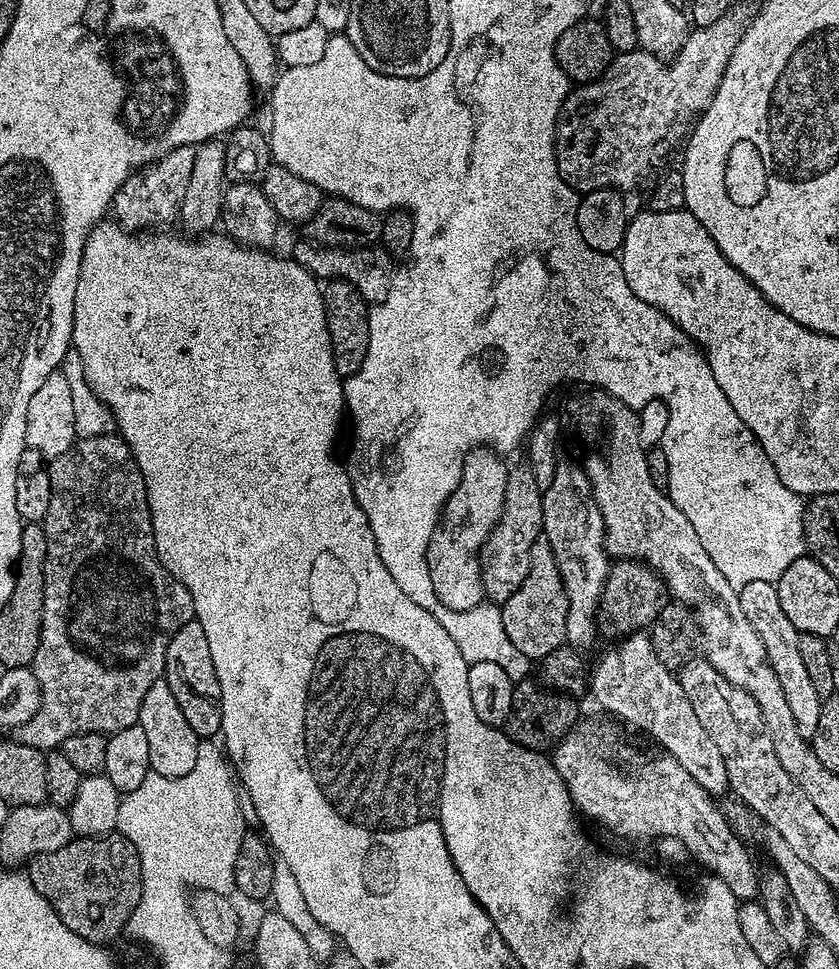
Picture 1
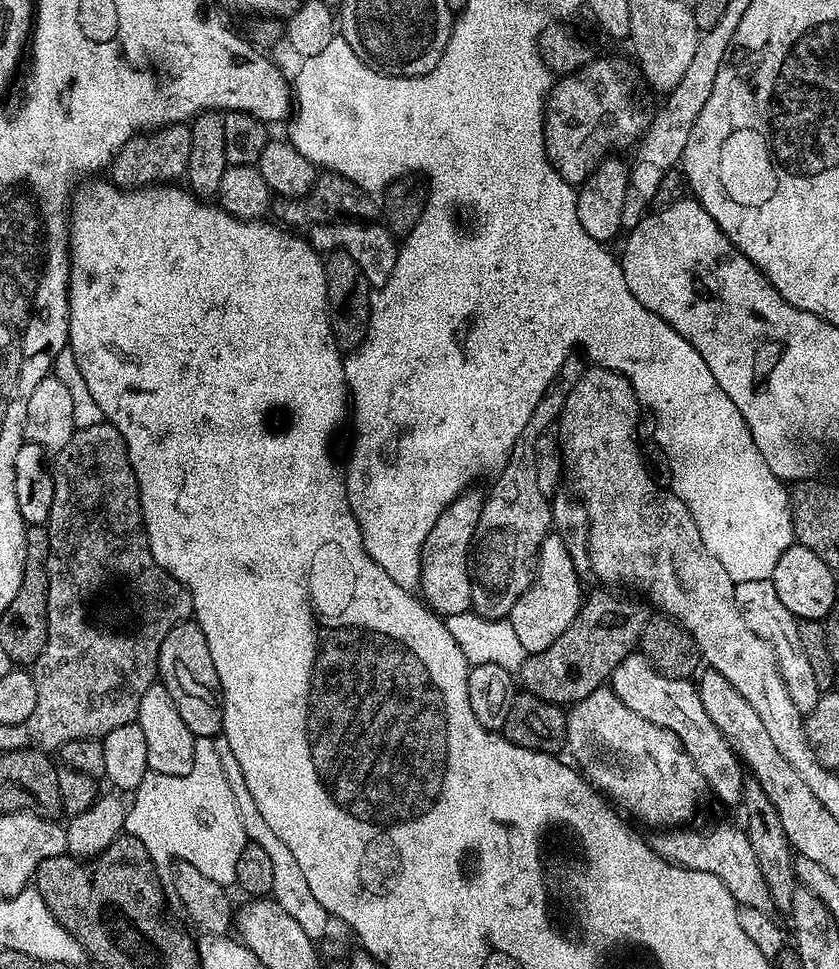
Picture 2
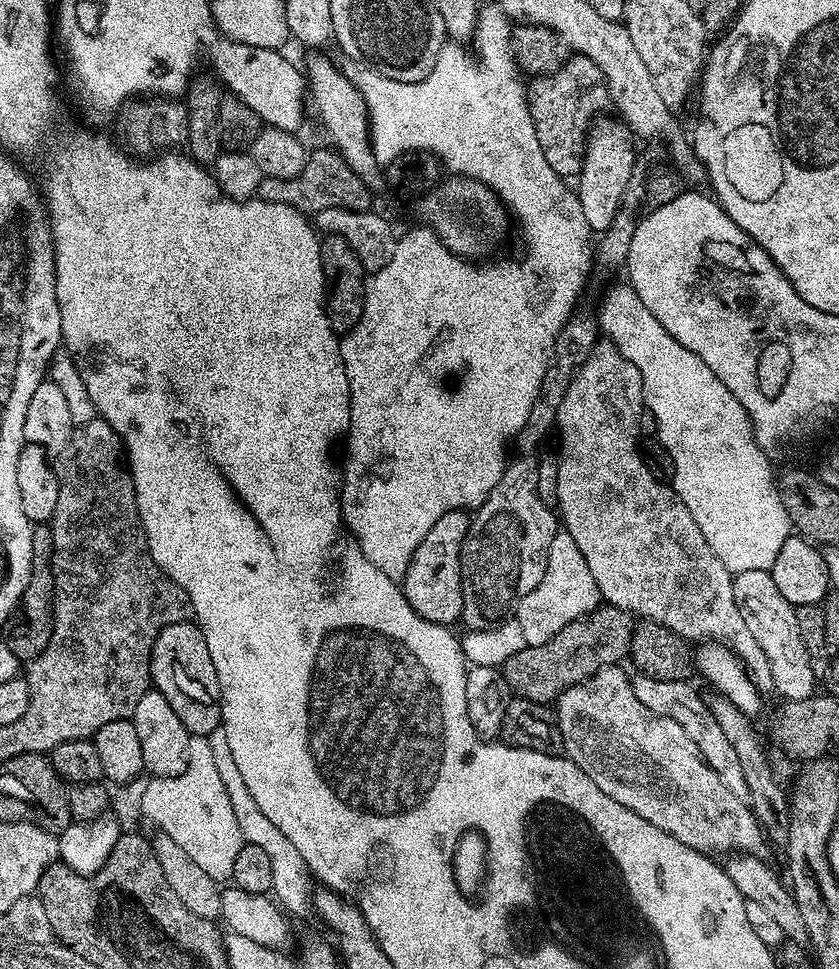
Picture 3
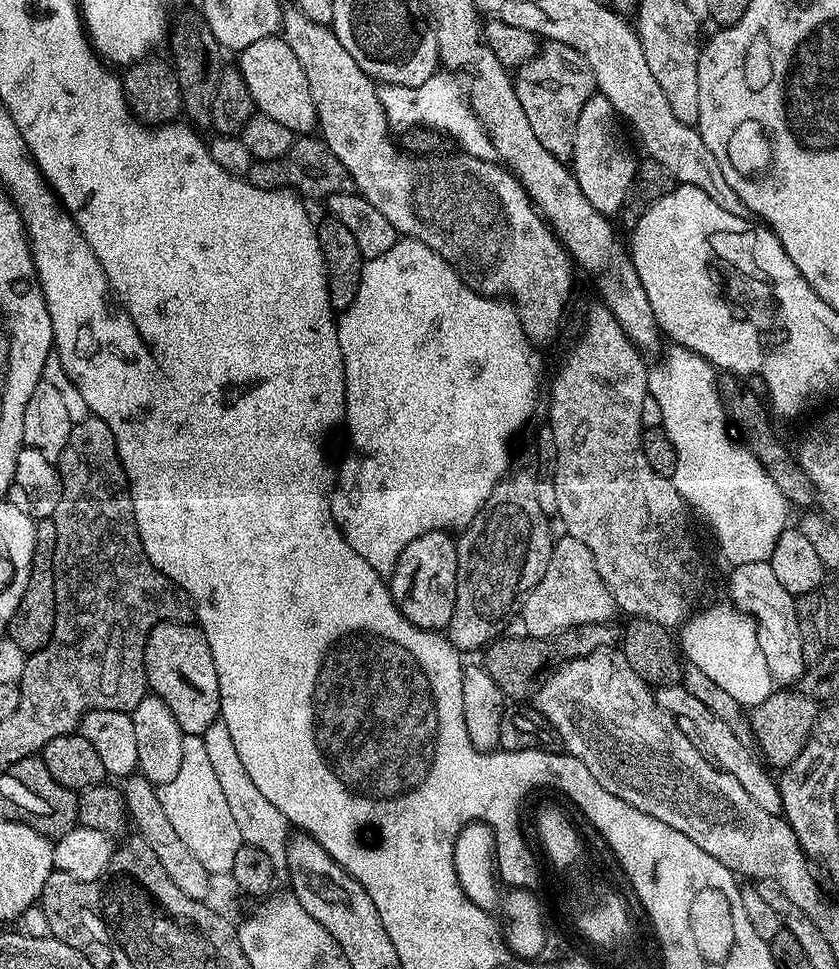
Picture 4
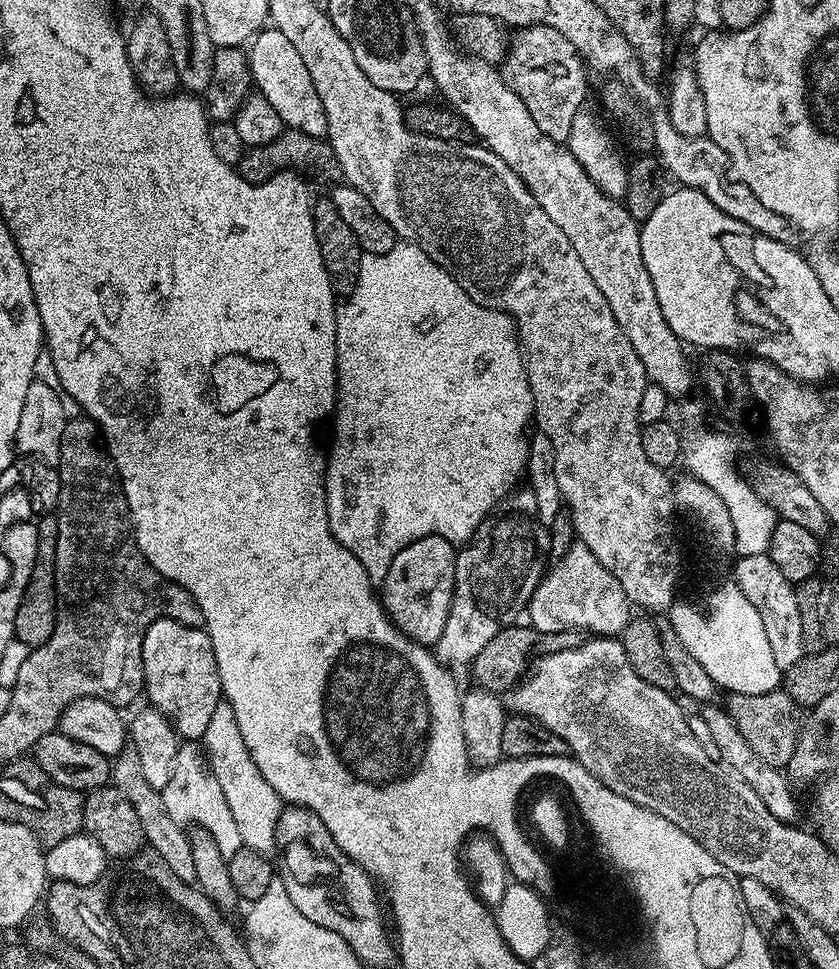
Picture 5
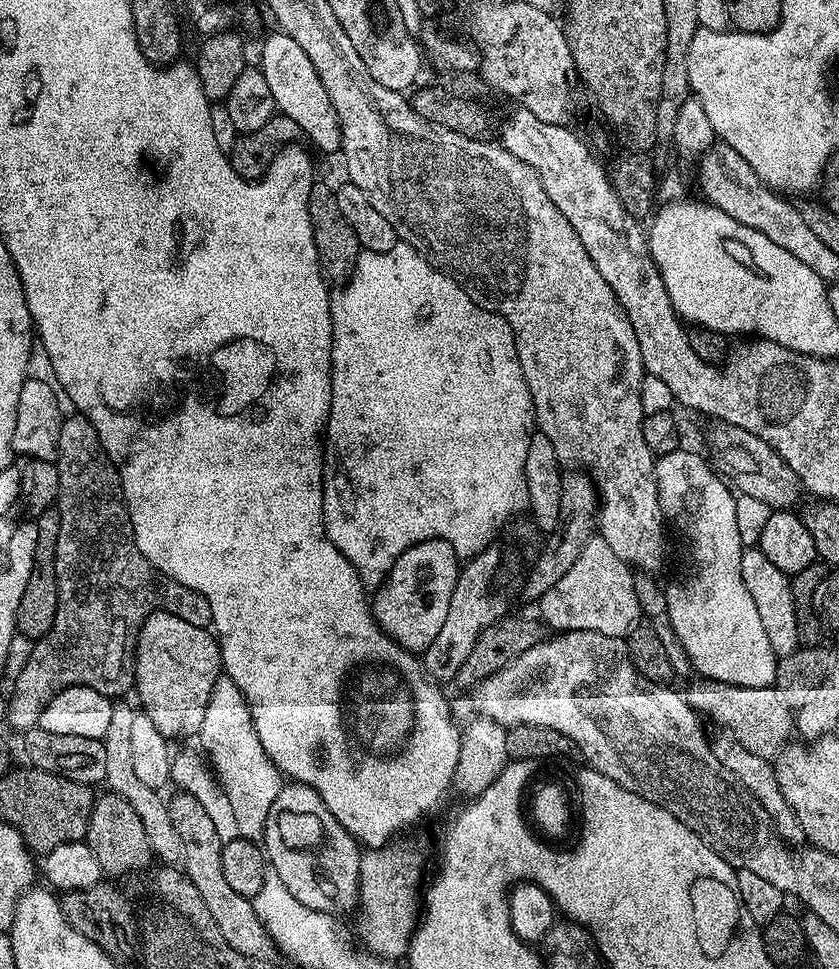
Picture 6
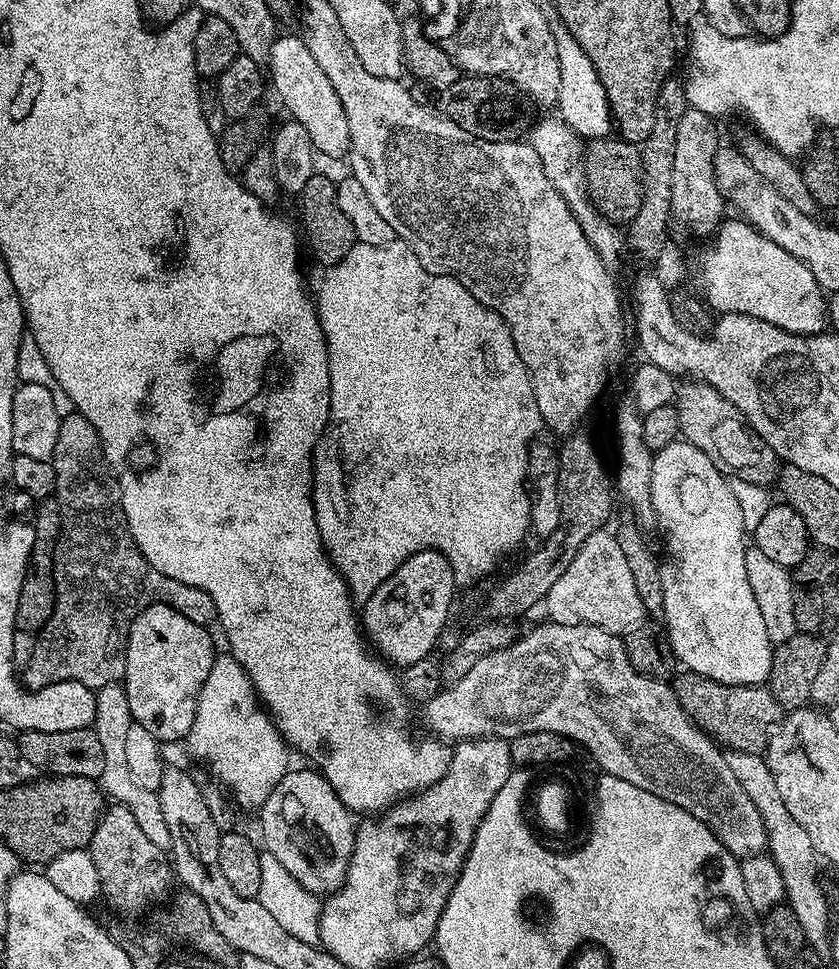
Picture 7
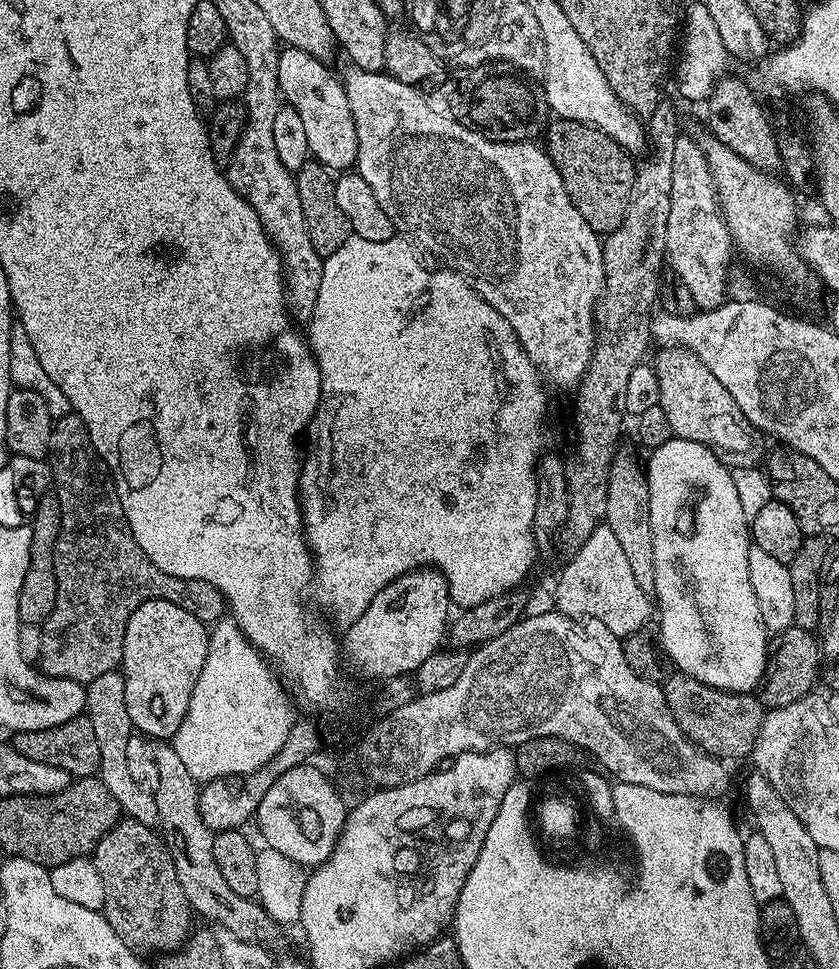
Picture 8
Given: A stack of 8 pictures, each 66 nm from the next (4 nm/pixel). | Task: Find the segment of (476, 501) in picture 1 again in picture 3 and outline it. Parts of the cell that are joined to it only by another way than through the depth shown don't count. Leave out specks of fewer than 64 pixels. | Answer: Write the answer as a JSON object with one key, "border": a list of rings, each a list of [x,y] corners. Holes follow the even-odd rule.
{"border":[[[467,511],[447,512],[430,526],[430,534],[418,542],[414,554],[408,560],[408,569],[402,581],[406,602],[422,618],[435,624],[452,626],[462,614],[462,574],[460,551],[468,533],[470,516]]]}

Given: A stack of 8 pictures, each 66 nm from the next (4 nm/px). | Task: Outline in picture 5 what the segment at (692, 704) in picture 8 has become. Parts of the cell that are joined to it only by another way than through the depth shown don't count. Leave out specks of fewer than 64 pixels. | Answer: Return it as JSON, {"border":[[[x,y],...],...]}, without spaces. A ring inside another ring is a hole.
{"border":[[[783,690],[766,694],[738,694],[734,692],[727,699],[728,716],[734,722],[734,726],[738,726],[742,738],[746,738],[750,750],[754,750],[754,754],[758,754],[758,758],[762,758],[762,762],[767,762],[768,765],[781,770],[787,769],[800,737],[802,723],[802,716],[795,701]]]}

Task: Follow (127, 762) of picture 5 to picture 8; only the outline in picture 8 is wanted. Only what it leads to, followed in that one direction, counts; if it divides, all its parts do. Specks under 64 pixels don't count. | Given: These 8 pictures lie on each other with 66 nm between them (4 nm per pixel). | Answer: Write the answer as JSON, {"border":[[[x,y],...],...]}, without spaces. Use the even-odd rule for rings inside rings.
{"border":[[[117,670],[101,674],[86,686],[86,702],[84,703],[90,726],[94,726],[94,734],[98,738],[98,754],[100,755],[100,780],[114,794],[114,802],[118,802],[121,813],[129,820],[137,820],[149,826],[159,825],[156,793],[151,788],[140,788],[134,778],[130,778],[130,769],[126,763],[126,742],[134,735],[130,722],[130,714],[126,714],[126,686],[123,671]]]}

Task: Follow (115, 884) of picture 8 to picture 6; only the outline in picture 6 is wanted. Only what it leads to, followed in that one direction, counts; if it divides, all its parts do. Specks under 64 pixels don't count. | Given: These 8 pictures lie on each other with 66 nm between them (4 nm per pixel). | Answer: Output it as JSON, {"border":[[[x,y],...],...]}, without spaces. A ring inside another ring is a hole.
{"border":[[[104,790],[101,796],[99,793],[93,799],[86,843],[90,850],[94,850],[94,858],[98,858],[101,873],[112,878],[143,872],[154,860],[150,838],[146,838],[146,829],[139,821],[134,806],[130,806],[126,798],[111,790]]]}

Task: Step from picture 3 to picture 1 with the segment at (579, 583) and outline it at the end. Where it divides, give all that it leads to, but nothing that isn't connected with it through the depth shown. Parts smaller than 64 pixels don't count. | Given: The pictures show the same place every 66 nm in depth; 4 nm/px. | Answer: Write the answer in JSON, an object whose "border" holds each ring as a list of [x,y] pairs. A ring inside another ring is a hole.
{"border":[[[541,538],[534,542],[526,578],[510,594],[508,600],[503,601],[500,613],[502,626],[506,628],[506,638],[510,638],[510,642],[514,642],[514,646],[518,646],[518,650],[522,650],[529,661],[543,661],[545,656],[565,643],[568,599],[564,593],[554,550],[550,550],[547,540]]]}

